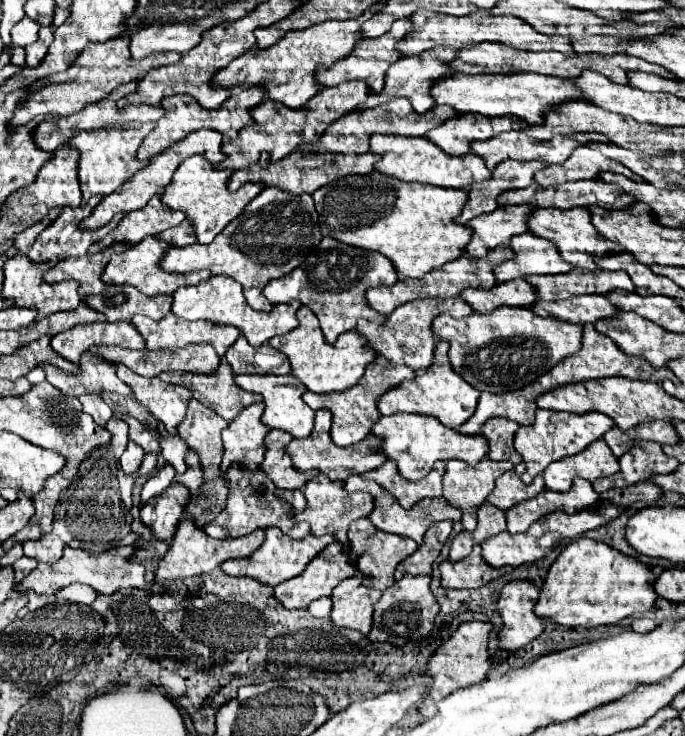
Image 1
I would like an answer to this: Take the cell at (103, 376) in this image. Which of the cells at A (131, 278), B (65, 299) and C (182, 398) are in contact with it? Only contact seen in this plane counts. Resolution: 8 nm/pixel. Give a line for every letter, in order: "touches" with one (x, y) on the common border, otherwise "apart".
A: apart
B: apart
C: touches (123, 380)

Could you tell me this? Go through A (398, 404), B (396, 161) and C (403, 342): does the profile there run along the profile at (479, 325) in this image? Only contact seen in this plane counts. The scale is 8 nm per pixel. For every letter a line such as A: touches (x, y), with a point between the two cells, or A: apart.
A: touches (453, 368)
B: apart
C: touches (431, 328)

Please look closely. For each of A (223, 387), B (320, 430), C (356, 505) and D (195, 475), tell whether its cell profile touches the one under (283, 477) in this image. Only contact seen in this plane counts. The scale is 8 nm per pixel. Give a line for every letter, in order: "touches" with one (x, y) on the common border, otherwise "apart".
A: apart
B: touches (290, 460)
C: touches (307, 482)
D: apart

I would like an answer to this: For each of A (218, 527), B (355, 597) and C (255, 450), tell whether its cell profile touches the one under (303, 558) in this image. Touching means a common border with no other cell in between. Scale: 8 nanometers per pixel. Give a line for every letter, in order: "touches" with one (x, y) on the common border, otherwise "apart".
A: touches (287, 534)
B: apart
C: apart

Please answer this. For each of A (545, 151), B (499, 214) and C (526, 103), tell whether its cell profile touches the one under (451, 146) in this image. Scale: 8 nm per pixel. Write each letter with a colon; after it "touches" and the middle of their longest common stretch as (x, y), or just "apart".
A: touches (491, 137)
B: apart
C: touches (495, 116)

